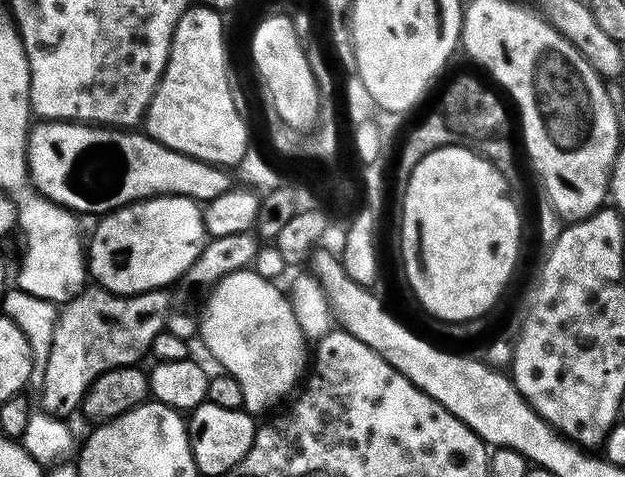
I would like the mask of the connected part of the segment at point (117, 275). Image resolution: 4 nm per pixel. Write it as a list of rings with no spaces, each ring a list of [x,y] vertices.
[[[148,197],[146,201],[132,201],[109,214],[98,218],[99,226],[95,234],[89,237],[89,248],[85,257],[89,262],[89,273],[96,286],[108,289],[125,297],[134,297],[136,293],[149,293],[171,287],[175,280],[186,278],[189,267],[201,255],[207,245],[209,234],[204,221],[204,210],[200,202],[191,197]]]

